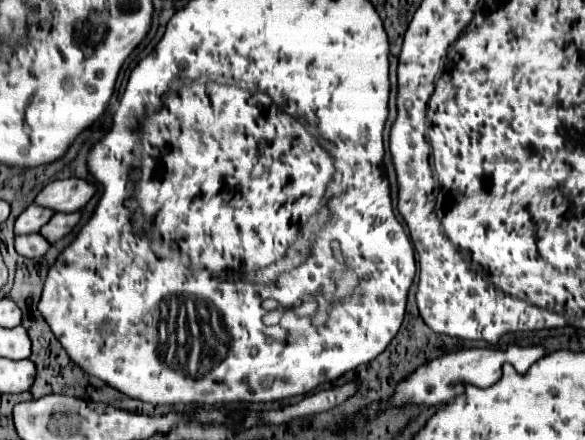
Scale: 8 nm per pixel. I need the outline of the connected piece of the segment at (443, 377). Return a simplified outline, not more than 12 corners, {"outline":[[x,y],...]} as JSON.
{"outline":[[542,346],[472,348],[420,366],[396,386],[390,404],[442,404],[468,384],[518,374]]}

